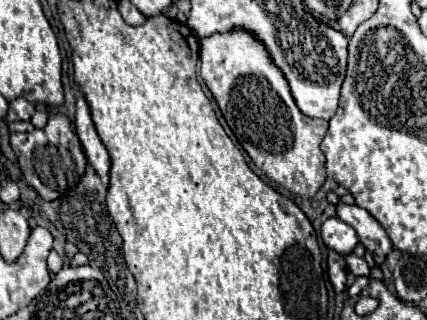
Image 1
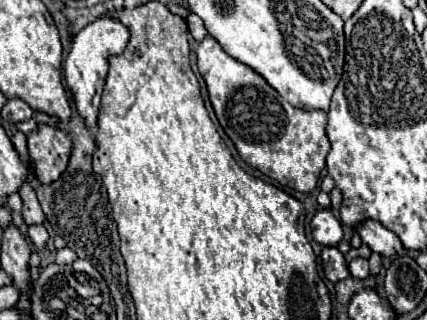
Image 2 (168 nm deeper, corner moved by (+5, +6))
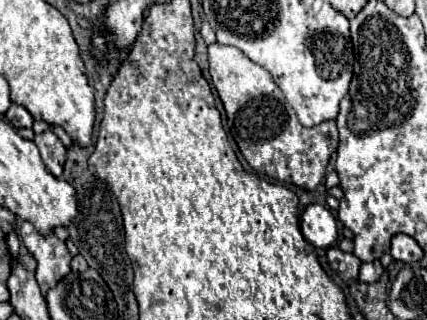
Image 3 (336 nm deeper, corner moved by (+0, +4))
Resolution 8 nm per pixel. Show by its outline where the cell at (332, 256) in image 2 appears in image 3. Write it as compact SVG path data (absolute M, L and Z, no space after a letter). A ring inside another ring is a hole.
M331 246L327 250L327 260L331 270L341 278L341 280L357 280L359 278L359 268L361 268L361 260L355 254L343 252L337 246Z

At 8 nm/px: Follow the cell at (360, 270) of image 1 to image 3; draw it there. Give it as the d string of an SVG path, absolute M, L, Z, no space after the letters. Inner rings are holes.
M367 262L367 264L361 266L361 276L359 278L363 282L377 282L381 278L381 274L383 274L383 268L381 268L379 262Z

